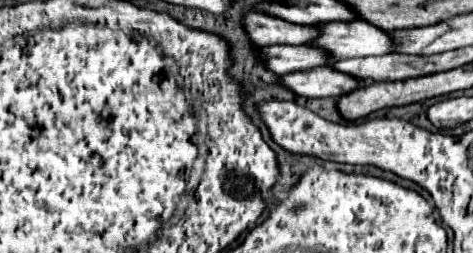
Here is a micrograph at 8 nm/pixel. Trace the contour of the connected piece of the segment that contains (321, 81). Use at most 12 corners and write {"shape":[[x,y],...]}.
{"shape":[[314,67],[278,77],[298,97],[340,97],[360,81]]}

